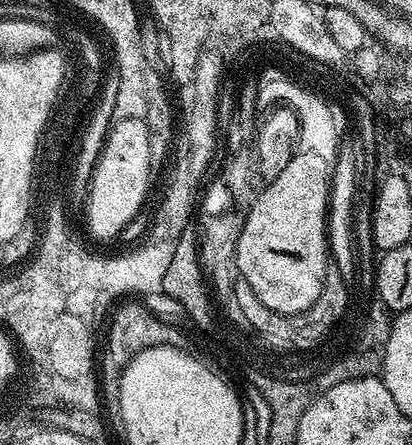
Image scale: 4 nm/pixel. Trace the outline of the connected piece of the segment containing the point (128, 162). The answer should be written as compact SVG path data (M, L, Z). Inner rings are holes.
M143 119L120 120L110 127L97 166L88 180L90 204L84 207L84 218L90 222L90 231L96 238L116 238L137 217L146 199L146 190L152 186L148 141Z

